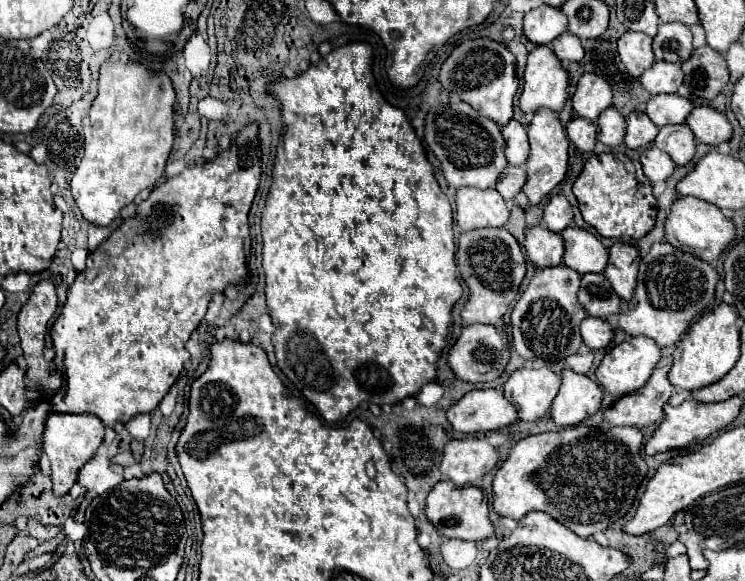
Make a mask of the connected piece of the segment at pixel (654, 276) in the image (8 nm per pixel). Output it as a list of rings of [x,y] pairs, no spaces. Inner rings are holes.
[[[653,243],[649,253],[641,257],[635,297],[619,313],[617,325],[629,335],[645,335],[657,341],[659,347],[675,345],[691,323],[707,311],[715,301],[719,273],[699,257],[675,249],[669,243]]]

